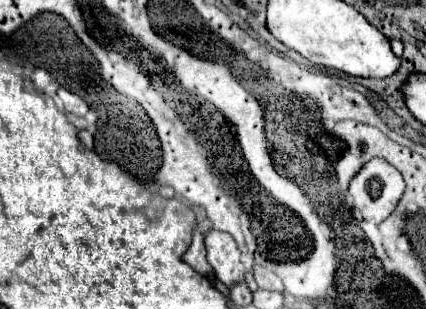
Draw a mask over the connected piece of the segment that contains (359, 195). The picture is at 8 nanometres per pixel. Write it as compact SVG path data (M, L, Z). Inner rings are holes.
M383 158L369 160L349 184L355 208L365 220L373 222L383 222L397 208L403 192L405 180L401 172Z

